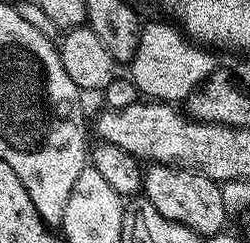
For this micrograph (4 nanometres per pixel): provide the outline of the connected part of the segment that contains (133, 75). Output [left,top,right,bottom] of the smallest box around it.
[129,21,219,93]

